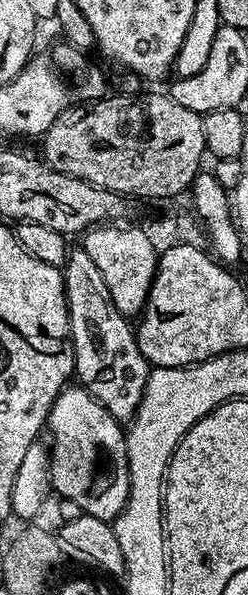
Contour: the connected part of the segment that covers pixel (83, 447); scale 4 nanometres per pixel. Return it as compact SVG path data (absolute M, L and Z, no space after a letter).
M67 386L50 408L48 421L50 483L61 499L76 502L92 518L113 522L124 510L130 493L130 471L123 425L86 388Z

